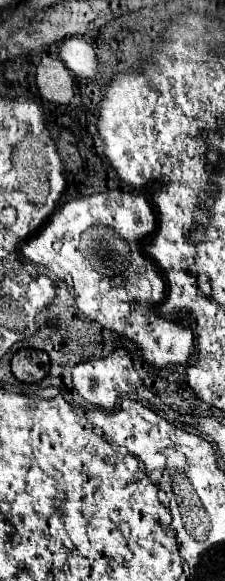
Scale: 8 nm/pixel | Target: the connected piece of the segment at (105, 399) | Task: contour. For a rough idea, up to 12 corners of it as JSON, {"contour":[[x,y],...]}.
{"contour":[[128,350],[72,370],[86,402],[114,410],[142,386]]}

